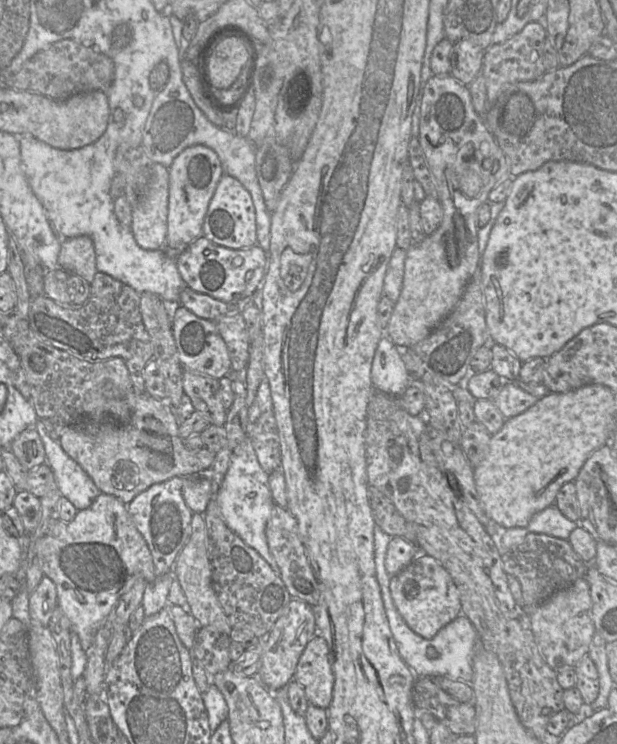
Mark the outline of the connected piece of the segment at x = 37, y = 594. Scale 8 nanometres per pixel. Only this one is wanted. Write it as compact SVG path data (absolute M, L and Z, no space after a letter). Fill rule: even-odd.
M44 575L29 597L30 619L48 627L53 611L57 606L56 585Z

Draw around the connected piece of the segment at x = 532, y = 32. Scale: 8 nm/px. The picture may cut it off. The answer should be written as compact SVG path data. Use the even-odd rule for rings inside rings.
M541 21L528 23L508 40L490 45L484 53L482 74L487 88L488 105L492 106L501 93L512 84L533 81L546 73L544 66L544 42L547 30Z

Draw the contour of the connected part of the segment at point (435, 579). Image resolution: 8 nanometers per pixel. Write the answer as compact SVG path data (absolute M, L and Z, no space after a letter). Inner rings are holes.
M419 553L414 560L390 578L392 600L407 625L419 636L432 639L461 611L459 591L449 572L434 557Z

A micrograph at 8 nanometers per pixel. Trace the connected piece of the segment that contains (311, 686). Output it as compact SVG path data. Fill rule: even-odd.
M314 637L302 652L293 680L303 688L308 702L327 709L332 701L334 674L329 662L329 648L323 637Z

